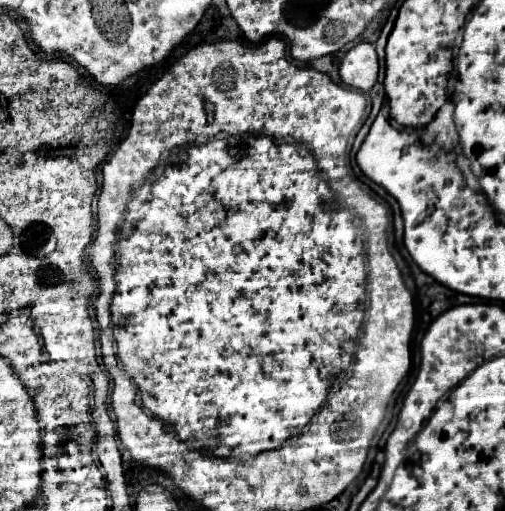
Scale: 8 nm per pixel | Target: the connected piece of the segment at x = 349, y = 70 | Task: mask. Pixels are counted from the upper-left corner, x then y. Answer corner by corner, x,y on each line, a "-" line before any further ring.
361,42
353,46
341,60
339,76
347,86
357,88
361,92
369,92
377,82
377,68
379,66
375,46

